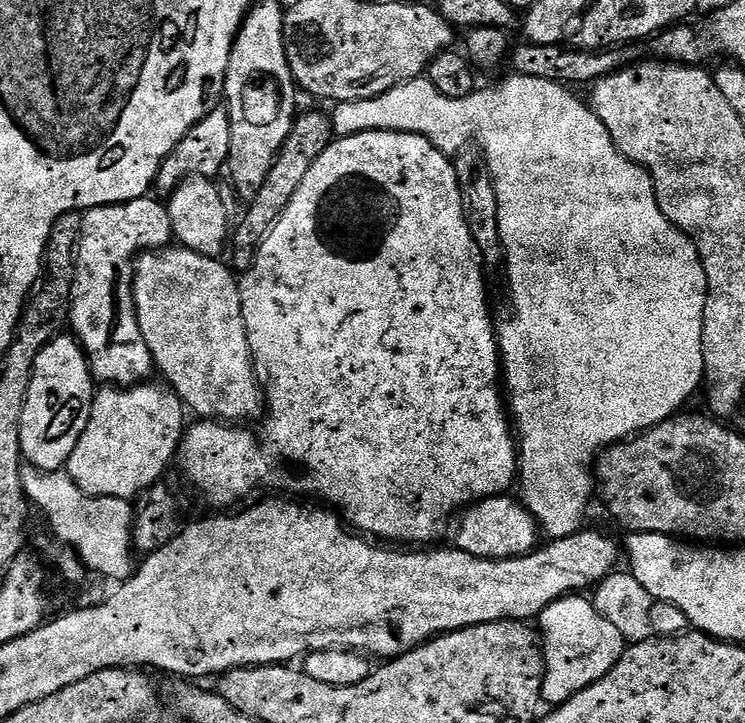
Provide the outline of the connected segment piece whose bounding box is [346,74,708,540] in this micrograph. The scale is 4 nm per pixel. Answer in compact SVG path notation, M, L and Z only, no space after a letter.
M509 75L509 80L505 82L501 88L484 88L472 92L465 96L462 100L451 100L442 95L442 93L433 86L426 78L419 80L407 80L404 84L392 88L389 92L384 92L375 100L358 100L351 105L352 113L348 116L347 135L356 136L359 132L371 132L379 130L381 132L418 132L440 145L445 150L459 150L469 143L468 136L473 136L475 143L484 152L486 162L490 166L490 174L494 178L494 190L498 190L498 226L500 227L500 237L502 238L502 246L504 247L503 267L508 268L508 296L512 299L512 308L516 311L516 316L512 316L509 320L499 321L498 339L500 341L500 362L502 365L502 380L506 385L507 400L506 404L509 409L516 408L516 412L520 415L520 428L518 432L518 489L519 495L522 497L523 503L528 510L534 513L539 527L552 540L561 540L567 536L572 536L575 532L581 531L585 527L584 511L588 508L588 499L591 498L592 492L594 496L594 476L590 469L593 467L594 461L601 451L611 445L620 443L621 440L629 439L646 429L660 424L664 420L669 420L671 416L677 415L685 407L684 403L691 398L696 392L696 387L701 387L704 380L704 355L702 354L702 322L704 321L704 307L706 306L706 298L708 297L708 276L704 272L704 267L700 261L698 250L692 244L691 238L684 232L679 232L674 225L666 218L666 214L662 212L658 202L656 201L656 187L652 185L652 175L647 172L642 164L636 164L632 160L628 160L614 146L614 142L610 138L610 134L606 130L606 126L600 121L595 112L587 103L584 104L575 96L575 91L569 90L565 85L554 80L543 80L542 78L534 78L533 76L517 76Z

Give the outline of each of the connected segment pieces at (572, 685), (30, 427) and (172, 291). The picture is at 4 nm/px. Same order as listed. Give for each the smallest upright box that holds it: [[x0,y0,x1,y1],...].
[[538,594,626,706],[20,335,94,472],[132,246,262,422]]

